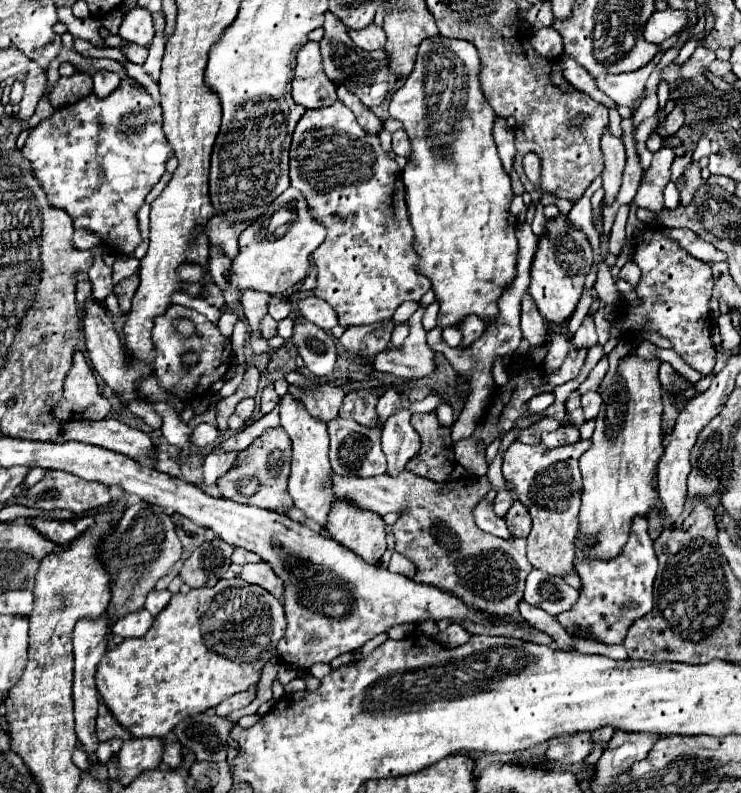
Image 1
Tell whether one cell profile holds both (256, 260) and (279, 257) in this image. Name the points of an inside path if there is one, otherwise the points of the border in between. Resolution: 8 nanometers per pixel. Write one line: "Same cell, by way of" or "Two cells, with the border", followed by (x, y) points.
Same cell, by way of (267, 260)

